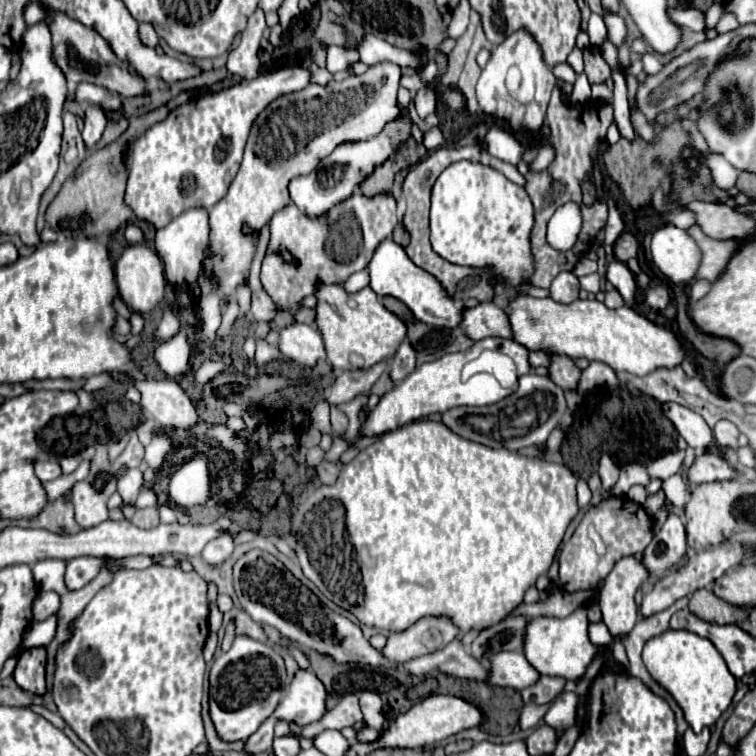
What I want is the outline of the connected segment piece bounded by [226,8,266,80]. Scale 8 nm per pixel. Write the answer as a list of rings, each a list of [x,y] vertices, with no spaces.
[[[258,8],[250,18],[248,18],[248,26],[242,32],[242,40],[240,46],[230,50],[228,54],[228,62],[226,62],[226,70],[230,74],[236,74],[244,80],[254,80],[260,76],[260,40],[262,40],[262,32],[266,28],[264,22],[264,12]]]

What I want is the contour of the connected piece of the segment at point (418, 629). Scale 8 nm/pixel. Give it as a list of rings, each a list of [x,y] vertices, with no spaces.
[[[426,616],[408,630],[390,634],[382,654],[394,664],[402,664],[412,658],[442,650],[458,636],[458,632],[458,626],[450,618]]]

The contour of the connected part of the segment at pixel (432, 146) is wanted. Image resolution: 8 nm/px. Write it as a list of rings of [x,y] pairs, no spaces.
[[[434,126],[434,128],[424,132],[424,146],[426,146],[426,150],[436,150],[442,142],[444,142],[444,138],[442,138],[442,132],[440,132],[438,126]]]

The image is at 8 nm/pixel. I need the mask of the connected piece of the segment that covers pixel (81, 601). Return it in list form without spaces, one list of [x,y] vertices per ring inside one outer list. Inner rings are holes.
[[[100,570],[100,574],[98,574],[88,586],[84,586],[82,590],[76,590],[76,592],[64,590],[64,592],[60,594],[62,606],[60,606],[60,610],[58,610],[58,634],[56,634],[56,638],[52,640],[52,644],[48,646],[48,678],[50,678],[52,672],[54,672],[52,660],[54,660],[56,648],[58,648],[64,640],[70,638],[70,624],[72,624],[72,620],[84,610],[84,606],[92,600],[92,596],[94,596],[102,586],[106,586],[108,582],[112,582],[112,576],[114,576],[112,570]]]

